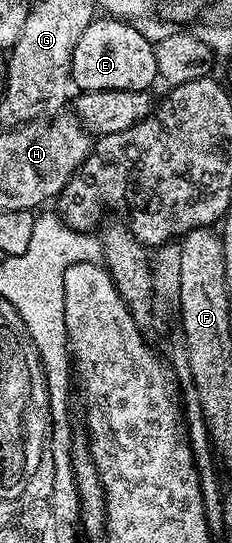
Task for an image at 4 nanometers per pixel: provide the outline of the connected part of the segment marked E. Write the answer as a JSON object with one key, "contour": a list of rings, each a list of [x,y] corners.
{"contour":[[[111,16],[92,19],[72,53],[72,81],[81,91],[148,90],[151,82],[157,81],[155,45],[132,26],[131,21]]]}

